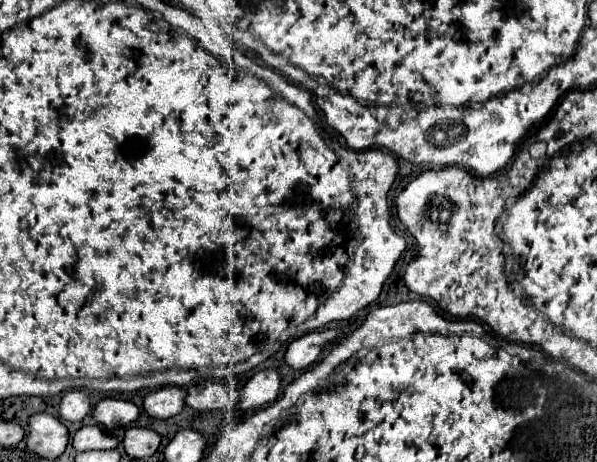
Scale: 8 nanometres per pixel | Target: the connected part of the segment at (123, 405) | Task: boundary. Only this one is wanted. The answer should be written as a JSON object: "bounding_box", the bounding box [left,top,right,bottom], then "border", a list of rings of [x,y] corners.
{"bounding_box":[90,397,140,429],"border":[[[112,397],[98,401],[90,411],[92,419],[98,425],[104,425],[108,429],[130,425],[132,421],[136,421],[138,413],[140,413],[140,409],[134,403],[124,401],[124,399],[112,399]]]}

